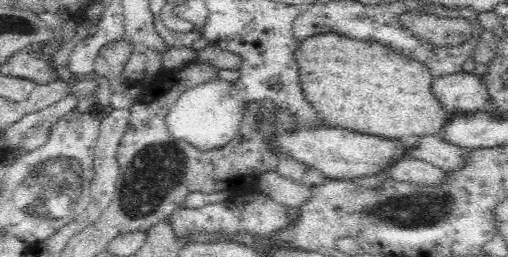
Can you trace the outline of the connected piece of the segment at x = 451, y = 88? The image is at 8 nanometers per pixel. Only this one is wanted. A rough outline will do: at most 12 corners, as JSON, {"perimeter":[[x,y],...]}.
{"perimeter":[[434,76],[431,90],[446,111],[475,113],[489,101],[482,76]]}

